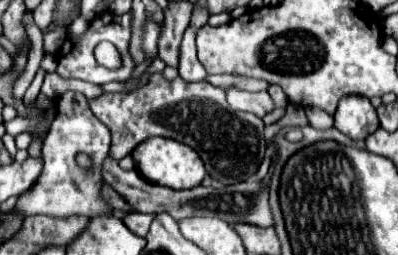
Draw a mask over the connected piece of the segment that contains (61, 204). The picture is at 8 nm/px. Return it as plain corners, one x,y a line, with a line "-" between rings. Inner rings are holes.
67,92
57,100
57,116
49,128
49,134
43,142
43,172
37,180
37,184
31,188
31,192
25,192
19,196
17,210
23,216
33,216
33,214
47,214
55,218
65,218
65,216
103,216
109,214
109,206
99,198
101,190
101,162
109,154
111,146
111,134
109,128
99,122
87,104
87,98
83,94
-
77,152
87,152
93,158
93,172
85,172
77,166
75,154

